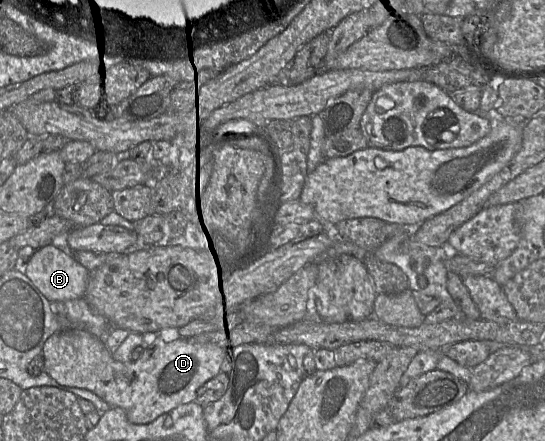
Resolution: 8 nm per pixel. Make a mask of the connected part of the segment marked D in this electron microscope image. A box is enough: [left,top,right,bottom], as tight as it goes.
[42,327,222,424]

